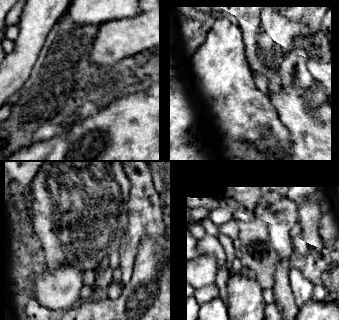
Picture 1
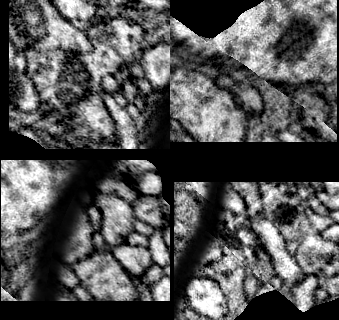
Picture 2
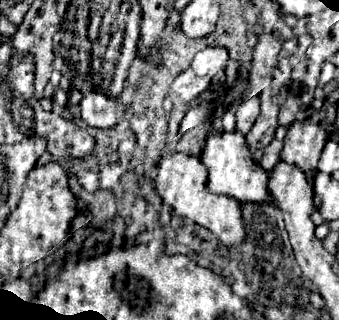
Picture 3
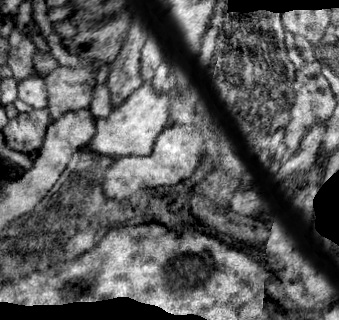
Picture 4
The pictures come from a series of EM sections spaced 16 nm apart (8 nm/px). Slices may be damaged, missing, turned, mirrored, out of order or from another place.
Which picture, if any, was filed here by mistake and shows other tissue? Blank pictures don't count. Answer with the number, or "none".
none

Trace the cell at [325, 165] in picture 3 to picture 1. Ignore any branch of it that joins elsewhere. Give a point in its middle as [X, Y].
[213, 312]

